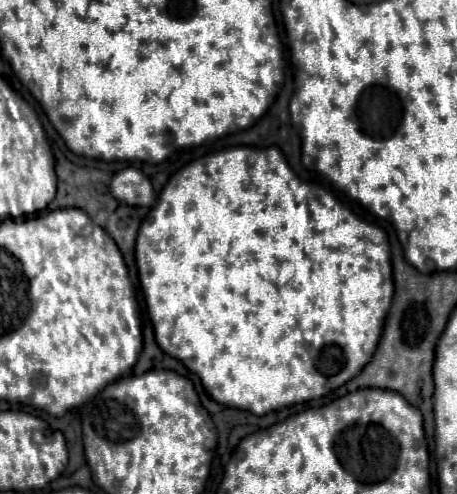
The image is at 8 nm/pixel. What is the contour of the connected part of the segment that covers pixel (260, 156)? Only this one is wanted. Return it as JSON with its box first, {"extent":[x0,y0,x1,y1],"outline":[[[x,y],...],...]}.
{"extent":[135,147,393,415],"outline":[[[275,147],[226,148],[221,153],[201,157],[181,169],[181,173],[172,175],[161,192],[157,205],[141,223],[135,257],[147,311],[155,327],[157,345],[167,355],[179,359],[189,371],[199,375],[203,387],[217,403],[239,407],[255,415],[265,415],[269,411],[323,397],[329,391],[351,381],[371,361],[393,299],[389,243],[385,233],[379,227],[357,219],[341,201],[337,201],[335,195],[323,187],[301,183],[301,179],[289,169],[283,153]]]}

